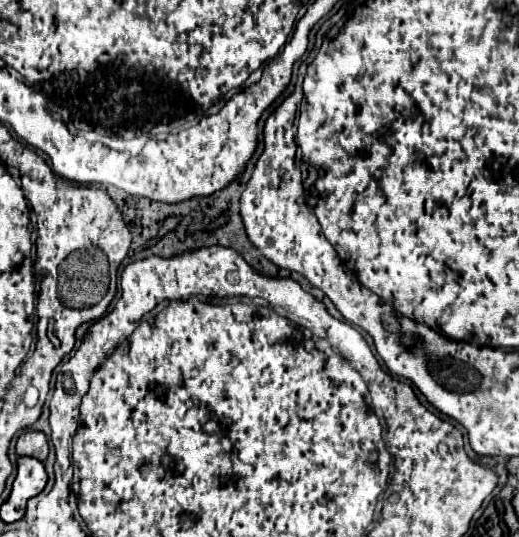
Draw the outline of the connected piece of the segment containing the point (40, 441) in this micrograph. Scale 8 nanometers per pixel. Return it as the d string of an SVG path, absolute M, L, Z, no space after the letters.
M27 430L17 440L17 454L19 456L33 456L43 462L47 458L47 452L49 452L47 436L39 430Z

